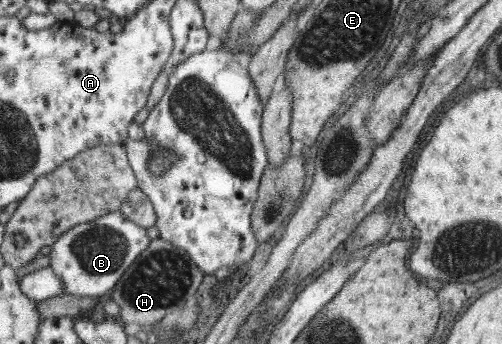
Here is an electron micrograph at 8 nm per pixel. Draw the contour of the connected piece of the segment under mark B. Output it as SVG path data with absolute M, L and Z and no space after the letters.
M122 211L103 215L98 219L74 226L58 238L49 253L49 266L64 279L64 292L80 297L111 297L116 284L126 270L148 249L152 240L146 227L128 219Z

